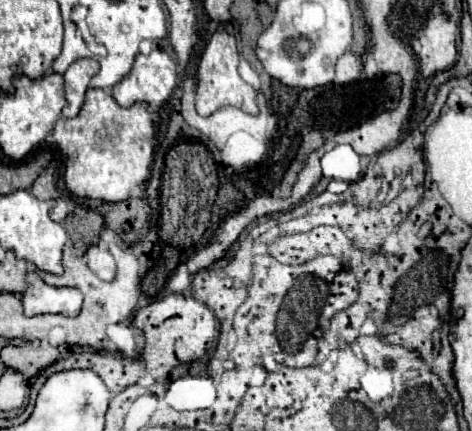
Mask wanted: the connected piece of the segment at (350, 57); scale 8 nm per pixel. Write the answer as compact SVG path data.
M346 52L336 62L336 82L346 84L346 82L358 80L358 78L360 78L360 62L356 60L356 56L352 52Z

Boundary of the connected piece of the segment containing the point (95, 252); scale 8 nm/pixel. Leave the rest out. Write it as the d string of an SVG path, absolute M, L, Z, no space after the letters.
M90 246L86 252L88 268L100 278L100 280L114 280L116 276L116 262L108 250L100 250L98 246Z

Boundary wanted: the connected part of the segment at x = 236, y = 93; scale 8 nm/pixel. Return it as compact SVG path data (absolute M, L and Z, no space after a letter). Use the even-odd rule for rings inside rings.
M218 30L212 34L200 66L198 66L198 88L196 88L196 110L198 114L214 114L222 106L236 106L248 114L258 114L256 106L256 90L244 82L238 74L238 48L236 38L226 30Z

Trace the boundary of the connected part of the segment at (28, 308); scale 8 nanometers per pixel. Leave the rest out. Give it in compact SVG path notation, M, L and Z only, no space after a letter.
M36 272L26 274L28 288L22 294L24 316L64 314L78 316L82 308L82 294L76 288L54 288L42 282Z

